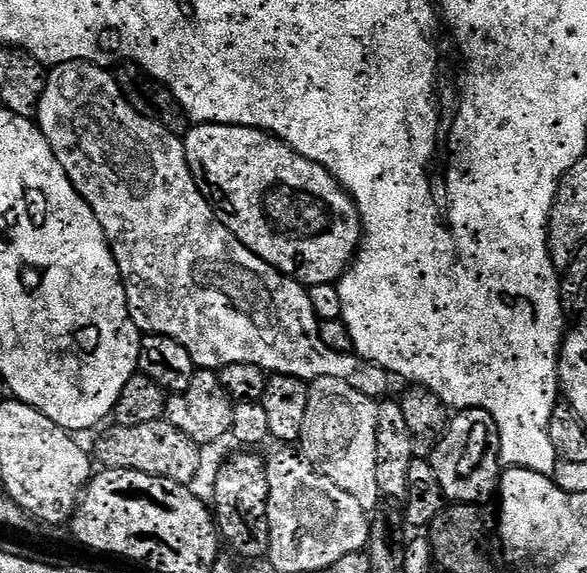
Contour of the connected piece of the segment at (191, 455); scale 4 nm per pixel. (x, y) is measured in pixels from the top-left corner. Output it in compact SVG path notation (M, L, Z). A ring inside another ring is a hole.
M165 418L134 426L112 425L98 439L93 456L107 469L128 469L160 476L184 485L192 482L202 467L201 446Z

